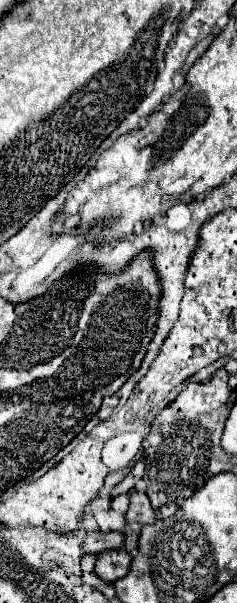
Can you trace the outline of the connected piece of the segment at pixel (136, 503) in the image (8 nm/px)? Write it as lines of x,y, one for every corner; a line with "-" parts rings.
135,491
131,495
125,519
127,519
127,525
123,529
123,535
125,535
123,549
133,551
133,549
137,549
137,539
139,539
141,527
155,521
155,511
153,511
153,507
149,503
149,497
145,493

